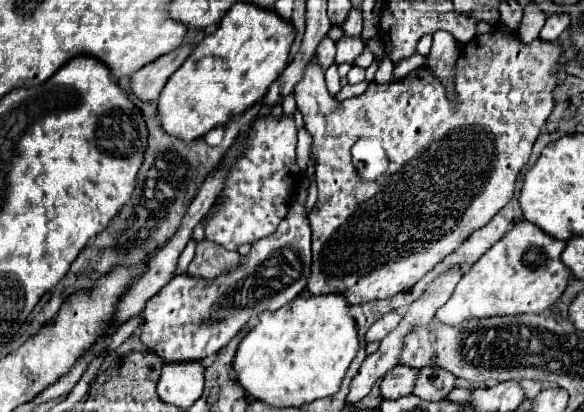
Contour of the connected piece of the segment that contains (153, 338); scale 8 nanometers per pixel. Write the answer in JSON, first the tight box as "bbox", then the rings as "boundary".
{"bbox":[141,187,311,363],"boundary":[[[299,187],[277,231],[255,241],[237,269],[217,279],[199,279],[189,273],[173,277],[145,305],[141,343],[165,363],[201,361],[219,353],[243,325],[263,311],[275,311],[293,301],[305,289],[307,275],[311,275],[311,229],[303,209],[305,199],[307,191]]]}

